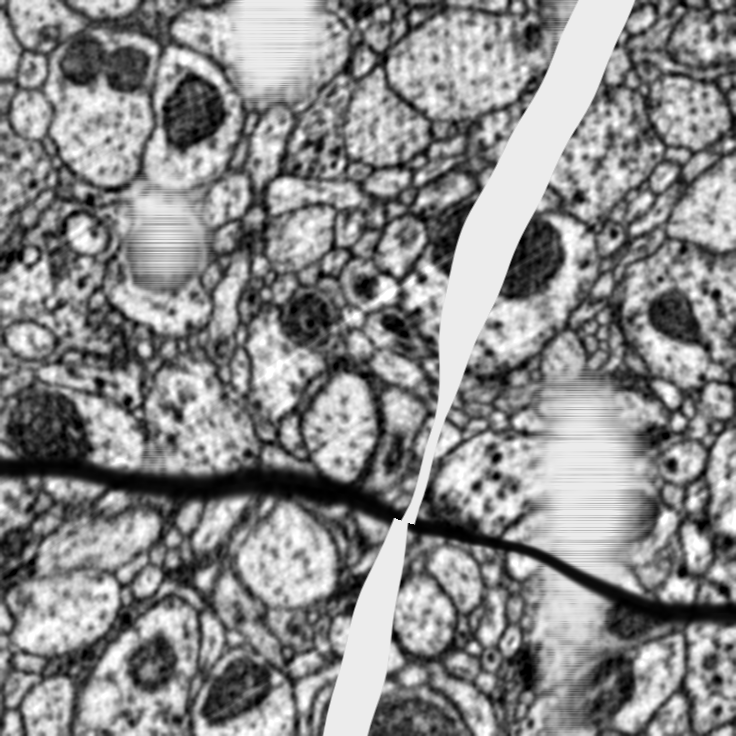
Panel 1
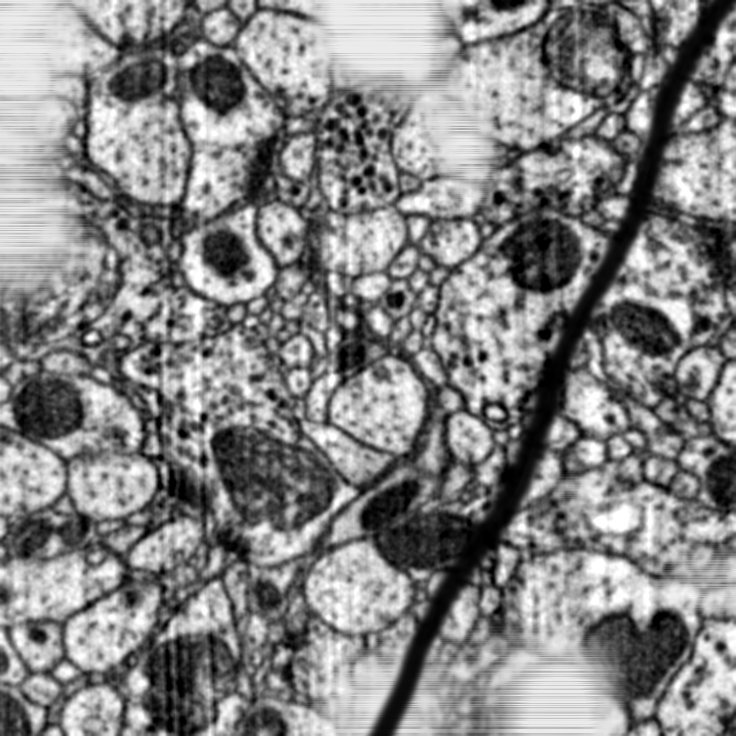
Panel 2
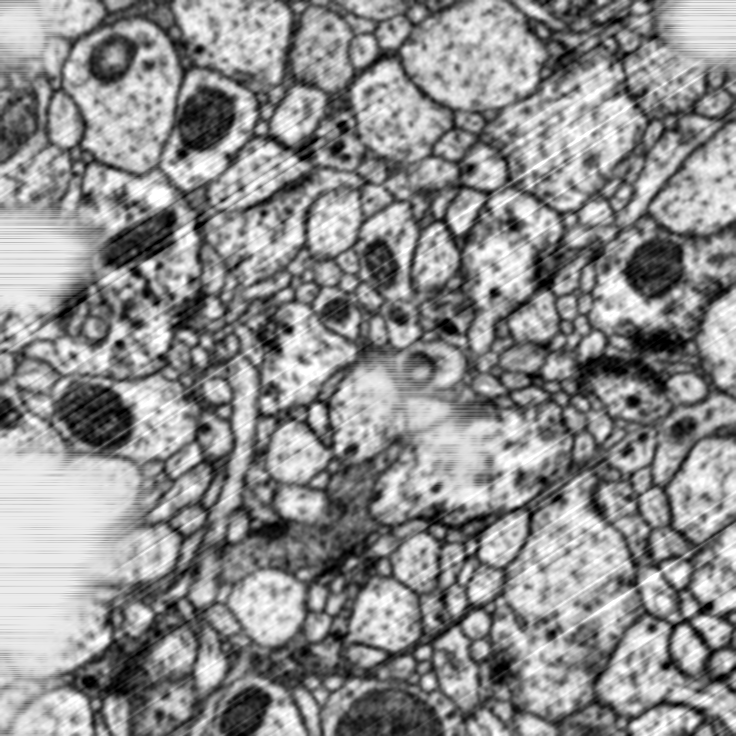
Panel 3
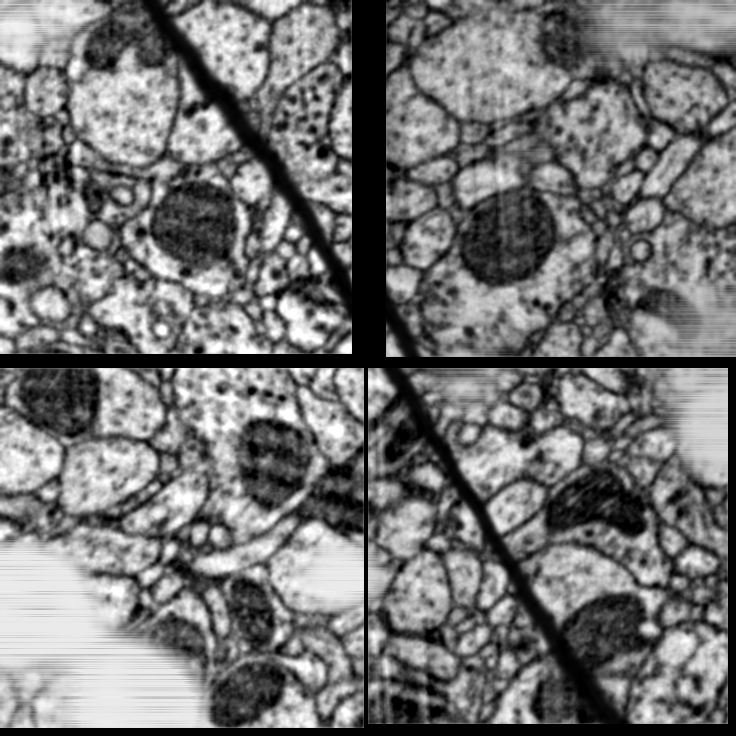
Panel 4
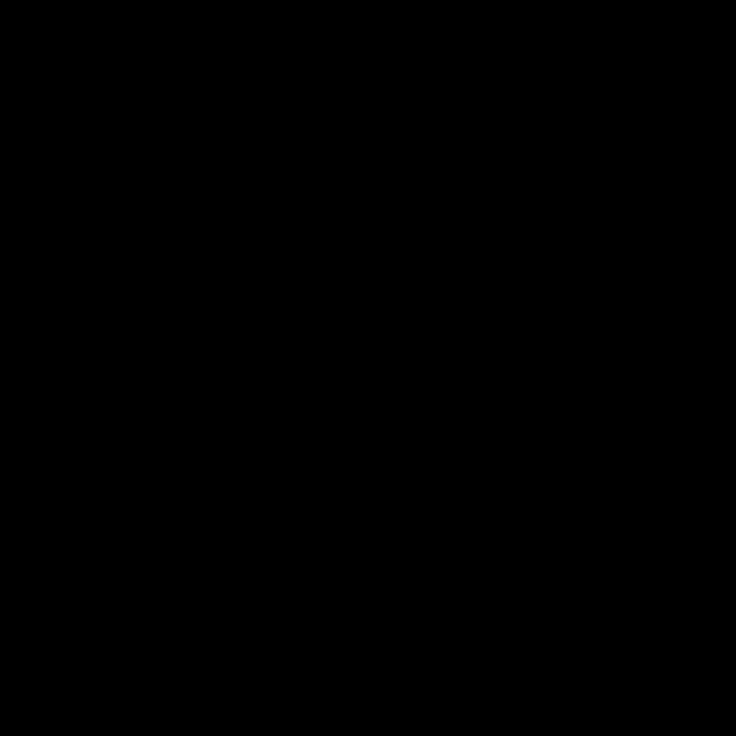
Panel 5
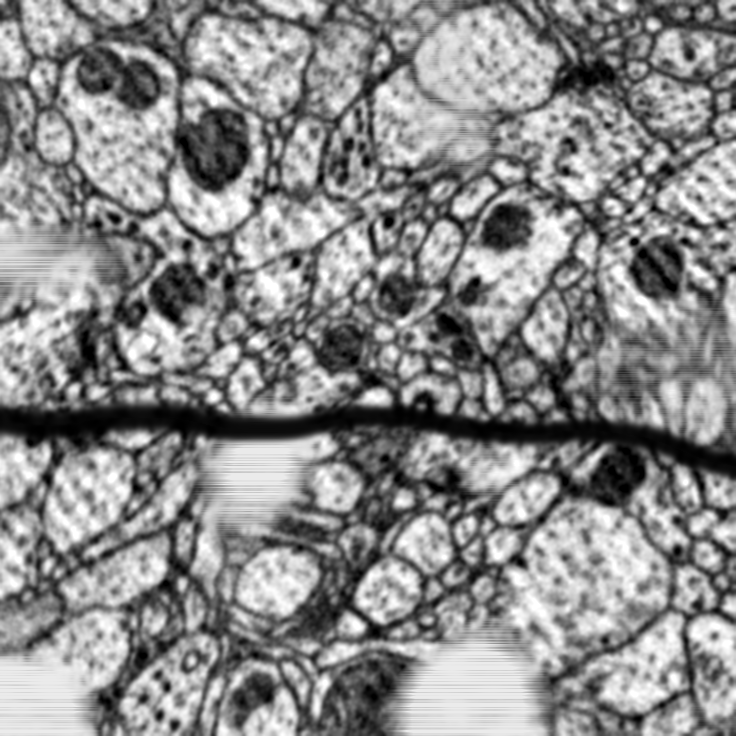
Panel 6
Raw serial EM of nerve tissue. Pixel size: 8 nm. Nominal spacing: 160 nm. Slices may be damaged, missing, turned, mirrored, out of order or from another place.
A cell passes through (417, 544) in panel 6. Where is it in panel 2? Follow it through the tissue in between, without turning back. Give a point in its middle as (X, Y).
(460, 612)

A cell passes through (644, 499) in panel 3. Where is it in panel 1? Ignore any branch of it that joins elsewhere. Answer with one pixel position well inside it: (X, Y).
(698, 554)

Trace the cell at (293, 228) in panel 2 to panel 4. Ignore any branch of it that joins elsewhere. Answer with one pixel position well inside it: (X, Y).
(256, 179)

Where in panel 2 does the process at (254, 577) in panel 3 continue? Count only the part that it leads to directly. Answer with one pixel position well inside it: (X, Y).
(358, 591)

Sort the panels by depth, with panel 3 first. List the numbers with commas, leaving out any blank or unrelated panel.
3, 6, 1, 4, 2

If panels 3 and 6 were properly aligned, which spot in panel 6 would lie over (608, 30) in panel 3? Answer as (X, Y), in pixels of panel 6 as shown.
(616, 48)

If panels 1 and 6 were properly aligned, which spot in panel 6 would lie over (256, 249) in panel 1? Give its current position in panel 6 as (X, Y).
(294, 291)

